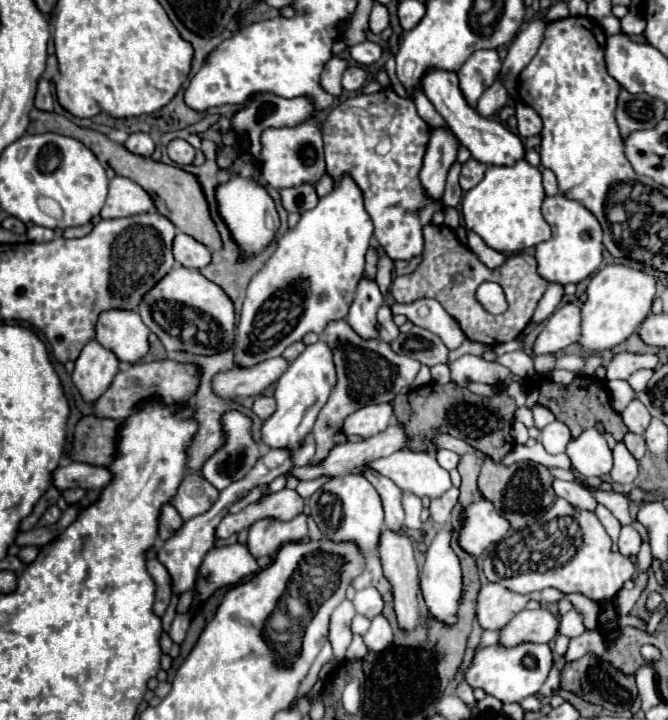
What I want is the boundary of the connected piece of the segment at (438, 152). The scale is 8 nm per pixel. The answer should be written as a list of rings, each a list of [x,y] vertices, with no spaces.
[[[434,129],[430,135],[428,151],[424,155],[424,165],[420,171],[420,183],[424,187],[424,195],[432,201],[440,201],[444,193],[446,173],[450,163],[456,161],[458,139],[450,129]]]

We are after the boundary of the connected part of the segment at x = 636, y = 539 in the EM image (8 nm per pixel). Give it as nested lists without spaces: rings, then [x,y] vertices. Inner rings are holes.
[[[622,527],[620,531],[620,537],[618,537],[618,549],[622,555],[630,557],[630,555],[636,555],[640,551],[640,535],[634,527]]]

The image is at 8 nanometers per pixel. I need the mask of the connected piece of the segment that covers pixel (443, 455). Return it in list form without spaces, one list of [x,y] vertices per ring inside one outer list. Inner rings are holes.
[[[440,449],[440,451],[436,453],[436,459],[438,459],[438,463],[440,463],[444,469],[448,469],[448,471],[456,469],[456,467],[458,467],[458,461],[460,461],[460,457],[458,457],[454,451],[446,451],[446,449]]]

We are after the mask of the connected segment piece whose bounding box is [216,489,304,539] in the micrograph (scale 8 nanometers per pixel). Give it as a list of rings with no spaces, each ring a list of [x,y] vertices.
[[[294,489],[266,493],[258,501],[252,501],[250,505],[246,505],[240,513],[236,513],[236,515],[228,513],[220,521],[220,525],[216,529],[216,537],[226,539],[262,519],[290,521],[290,519],[298,517],[302,511],[304,511],[304,499]]]

